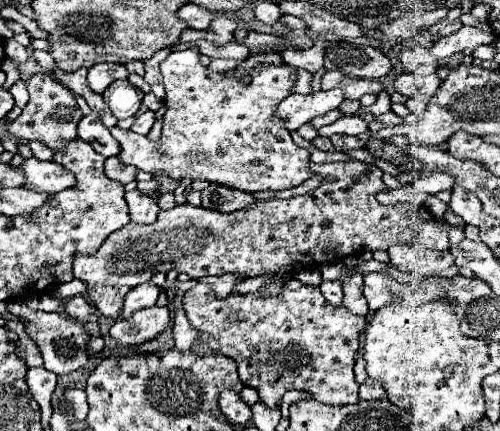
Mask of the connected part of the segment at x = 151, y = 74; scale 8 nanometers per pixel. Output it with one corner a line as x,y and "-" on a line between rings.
161,51
161,53
155,53
155,57
151,57
151,61
145,61
145,81
151,85
151,91
155,93
157,99
165,99
163,77
159,71
159,65
165,57
167,57
167,51

